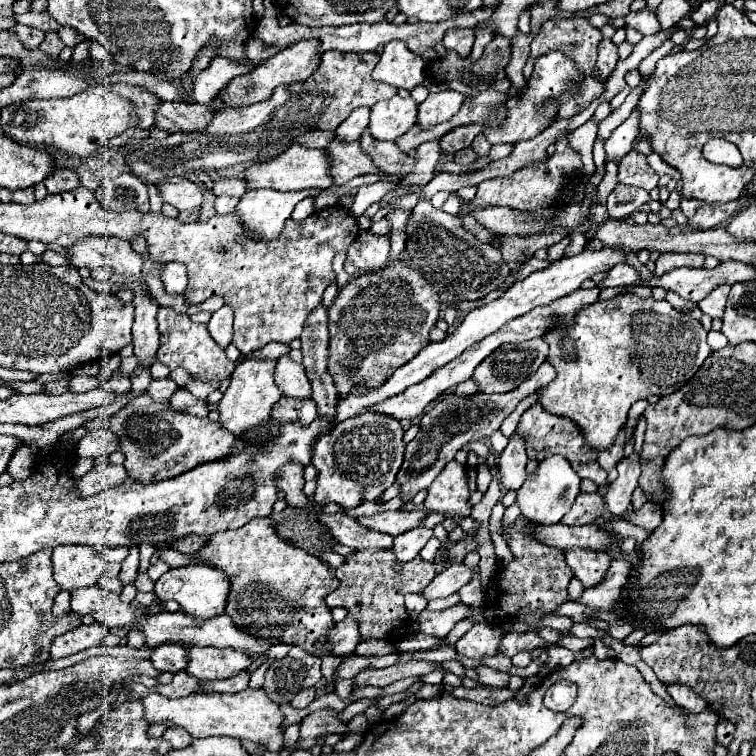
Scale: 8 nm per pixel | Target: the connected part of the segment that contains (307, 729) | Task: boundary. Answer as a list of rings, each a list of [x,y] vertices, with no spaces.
[[[319,709],[319,711],[313,711],[309,713],[303,721],[301,721],[301,729],[299,729],[299,735],[303,739],[317,739],[319,735],[323,733],[347,733],[347,727],[345,723],[341,723],[337,719],[337,711],[331,711],[331,709]]]

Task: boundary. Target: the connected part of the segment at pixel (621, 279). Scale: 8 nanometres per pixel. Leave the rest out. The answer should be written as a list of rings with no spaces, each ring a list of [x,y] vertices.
[[[621,263],[615,265],[611,271],[607,271],[607,277],[603,279],[603,283],[599,283],[599,287],[627,287],[627,285],[637,285],[641,281],[641,275],[635,267]]]

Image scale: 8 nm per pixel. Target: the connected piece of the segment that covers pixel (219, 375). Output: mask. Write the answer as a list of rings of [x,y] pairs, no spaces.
[[[159,307],[157,321],[159,321],[159,335],[161,335],[157,359],[163,365],[167,365],[171,371],[183,367],[189,373],[193,373],[195,379],[201,381],[223,381],[231,377],[235,363],[231,363],[225,357],[225,349],[211,339],[205,323],[193,323],[187,313],[177,313],[171,307]]]

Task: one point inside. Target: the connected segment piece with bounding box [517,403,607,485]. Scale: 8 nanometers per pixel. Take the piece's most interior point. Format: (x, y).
(545, 434)

